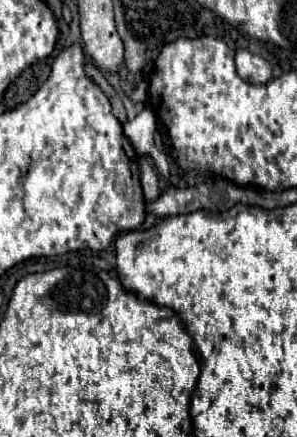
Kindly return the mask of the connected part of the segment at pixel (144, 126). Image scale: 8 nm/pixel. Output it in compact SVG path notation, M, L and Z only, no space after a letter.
M148 107L136 119L124 123L124 133L130 139L136 153L152 157L156 169L164 177L168 177L168 159L154 143L154 129L156 129L156 117Z

